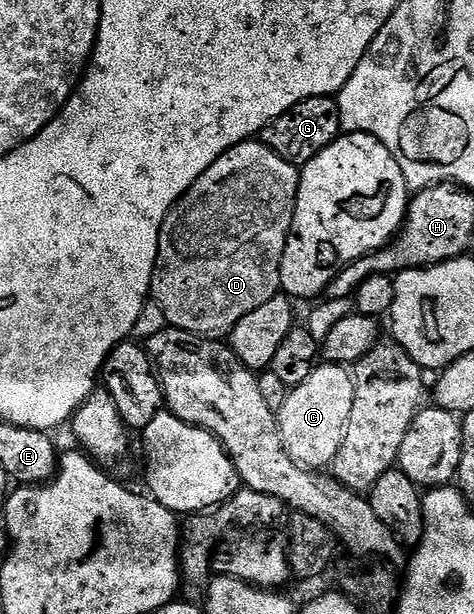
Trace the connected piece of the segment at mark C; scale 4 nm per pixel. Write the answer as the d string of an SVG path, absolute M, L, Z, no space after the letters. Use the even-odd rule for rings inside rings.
M319 363L312 374L304 378L304 382L293 385L288 402L284 402L276 414L280 438L290 459L311 470L325 469L322 468L325 464L326 467L333 465L340 442L344 442L344 430L352 414L353 397L354 377L351 369L341 364Z

